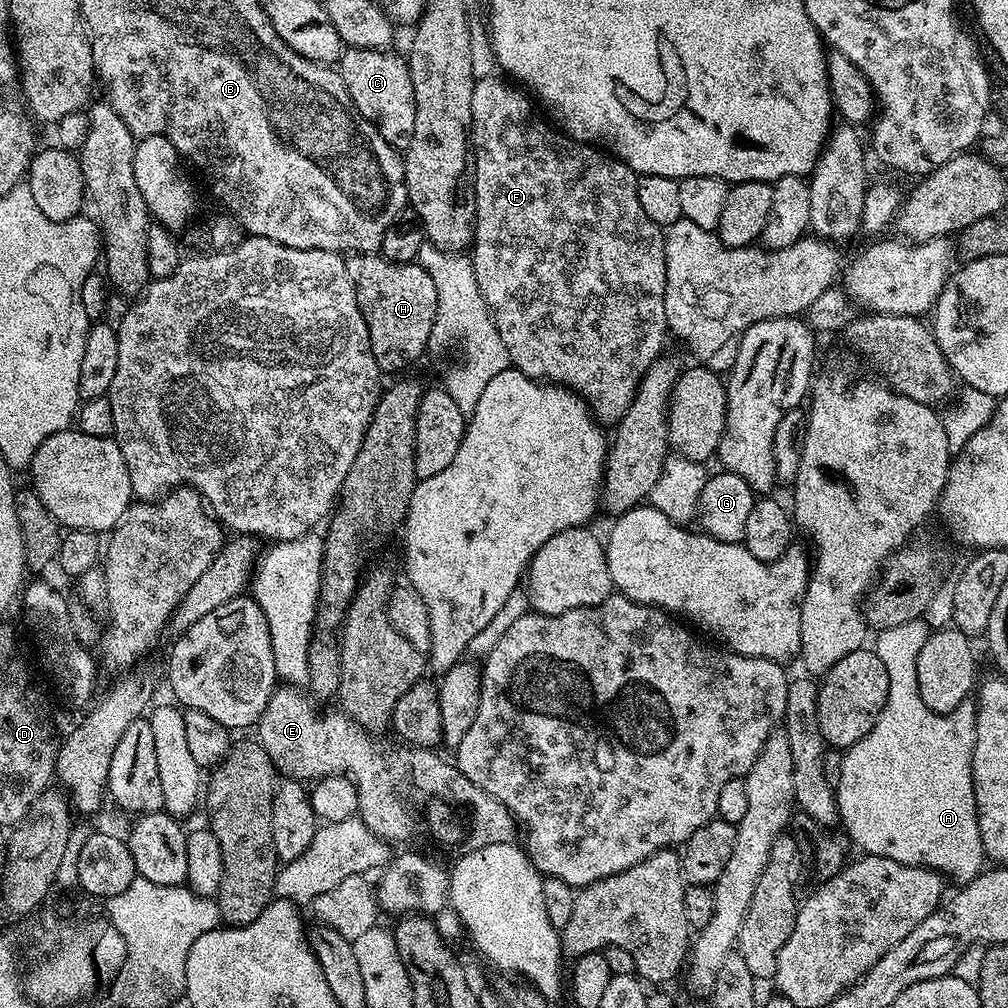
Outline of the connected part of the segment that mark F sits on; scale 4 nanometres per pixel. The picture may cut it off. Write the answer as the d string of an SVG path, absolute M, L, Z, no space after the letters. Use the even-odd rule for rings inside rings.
M481 75L470 98L472 115L470 156L474 161L476 190L476 233L472 235L470 259L474 266L474 278L478 282L478 290L482 290L482 298L486 302L488 313L496 323L502 342L506 342L511 367L517 368L531 380L547 382L579 392L581 398L591 408L592 415L601 425L615 426L626 414L626 410L630 410L630 402L634 402L634 394L646 370L650 370L650 366L665 351L664 339L669 339L670 336L664 305L666 298L664 232L661 225L651 220L646 215L646 210L642 210L642 202L638 202L636 185L638 176L633 165L625 164L623 160L605 154L595 146L572 139L571 135L557 130L551 123L543 124L532 109L533 101L519 87L513 86L499 75L496 76Z

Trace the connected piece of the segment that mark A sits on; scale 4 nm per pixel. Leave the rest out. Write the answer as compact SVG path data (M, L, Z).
M919 618L903 622L898 626L890 626L889 629L882 629L875 633L876 644L874 644L874 650L878 654L878 658L882 658L882 662L886 666L886 674L888 675L886 706L882 706L882 714L878 714L878 722L874 722L870 734L866 734L866 738L862 738L854 747L847 749L843 753L842 776L839 779L838 785L834 787L834 791L836 793L836 805L840 811L839 823L841 825L844 824L845 829L843 828L843 831L855 847L857 844L861 848L859 850L861 853L870 856L881 856L882 858L894 858L894 862L902 862L906 866L934 868L941 874L947 874L949 877L952 875L957 880L957 885L963 886L971 882L986 864L984 847L982 846L982 834L978 830L978 814L976 813L976 799L974 798L974 778L972 777L972 755L974 754L974 742L976 741L977 705L971 699L967 699L962 702L962 706L958 706L958 710L954 710L945 716L940 716L937 712L931 712L926 706L926 702L922 702L922 698L918 694L916 659L918 658L918 650L922 650L922 646L926 642L930 631L930 625L926 621L927 619Z

